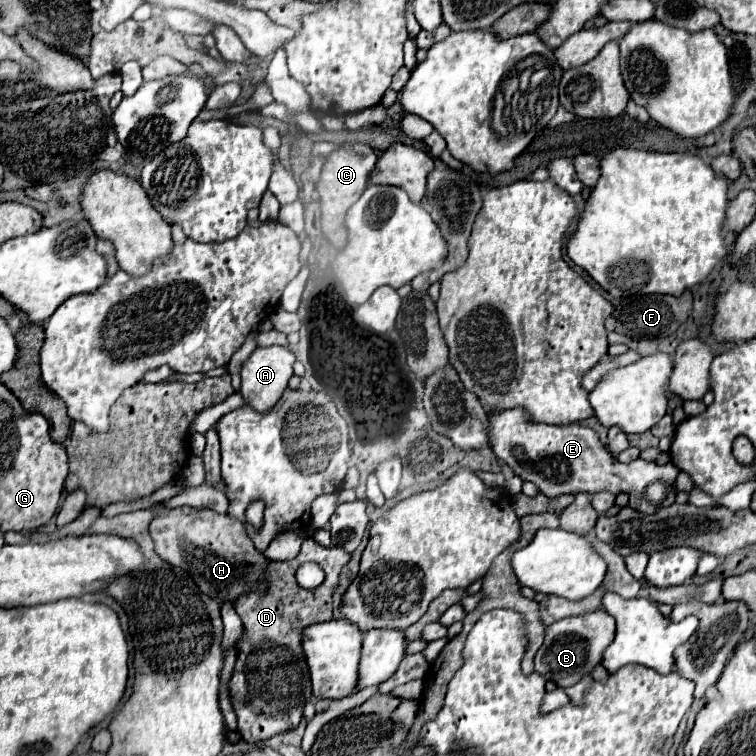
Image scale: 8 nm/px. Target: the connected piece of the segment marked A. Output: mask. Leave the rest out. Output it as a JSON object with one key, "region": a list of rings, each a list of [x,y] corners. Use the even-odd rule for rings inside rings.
{"region":[[[258,346],[240,368],[242,398],[246,400],[246,404],[250,404],[254,410],[260,412],[270,410],[280,400],[282,392],[288,388],[288,380],[292,376],[292,364],[294,364],[294,354],[284,346],[268,346],[268,348]]]}

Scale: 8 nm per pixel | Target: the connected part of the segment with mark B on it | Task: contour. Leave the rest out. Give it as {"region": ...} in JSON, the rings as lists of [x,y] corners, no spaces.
{"region":[[[596,610],[596,612],[588,612],[588,614],[554,622],[546,626],[544,642],[534,658],[534,672],[544,676],[546,680],[556,682],[560,688],[574,686],[582,676],[590,674],[596,664],[600,664],[602,652],[614,640],[614,632],[616,632],[616,622],[604,610]]]}

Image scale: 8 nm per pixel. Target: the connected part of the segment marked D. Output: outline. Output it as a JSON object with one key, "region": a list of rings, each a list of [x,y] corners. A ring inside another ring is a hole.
{"region":[[[306,538],[294,560],[270,562],[268,594],[242,594],[236,598],[234,610],[244,624],[244,632],[236,644],[238,660],[230,678],[230,700],[238,718],[238,732],[246,742],[266,740],[270,736],[290,732],[300,724],[304,702],[312,696],[300,632],[308,624],[332,618],[334,586],[338,584],[340,570],[348,564],[348,560],[350,554],[338,546],[324,548],[312,538]],[[304,562],[318,562],[326,572],[326,580],[314,590],[300,588],[294,578],[296,568]]]}

